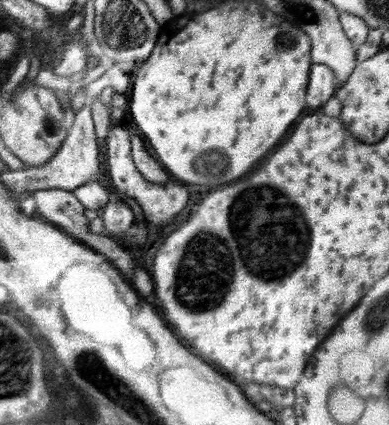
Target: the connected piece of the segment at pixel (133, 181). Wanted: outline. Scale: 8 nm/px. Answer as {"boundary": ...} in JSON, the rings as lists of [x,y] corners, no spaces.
{"boundary":[[[123,125],[113,127],[109,130],[106,137],[107,142],[107,167],[105,174],[112,183],[112,186],[121,193],[124,194],[127,202],[134,202],[141,207],[145,219],[145,223],[148,227],[165,227],[169,225],[175,217],[183,213],[187,209],[187,199],[189,199],[189,193],[185,187],[181,185],[175,185],[175,183],[167,180],[165,183],[151,183],[147,181],[134,164],[131,157],[131,138],[127,128]]]}

